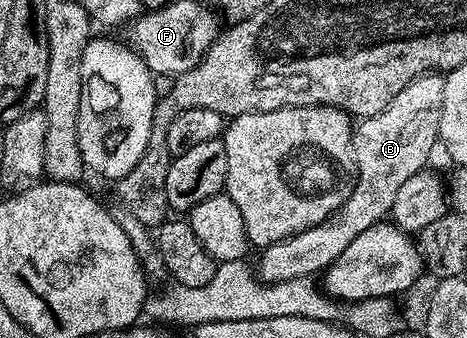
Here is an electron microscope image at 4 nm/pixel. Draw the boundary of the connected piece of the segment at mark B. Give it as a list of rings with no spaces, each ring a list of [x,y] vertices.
[[[432,71],[423,77],[414,79],[414,83],[402,87],[402,91],[398,91],[398,95],[394,95],[394,99],[390,99],[388,106],[382,111],[378,111],[378,115],[363,118],[352,131],[352,154],[356,156],[357,174],[356,186],[350,199],[346,199],[346,203],[342,203],[342,207],[338,207],[336,212],[330,214],[322,223],[293,237],[284,237],[273,245],[263,246],[261,253],[264,254],[260,257],[259,276],[265,282],[271,283],[309,277],[317,275],[316,273],[323,274],[329,265],[340,258],[342,251],[346,251],[346,247],[350,247],[350,243],[354,243],[354,239],[358,239],[358,235],[362,235],[362,231],[367,231],[369,227],[374,227],[379,221],[385,220],[392,212],[394,199],[398,196],[402,183],[406,183],[406,179],[410,179],[410,175],[425,172],[427,165],[424,164],[427,163],[432,148],[438,145],[443,98],[444,77],[439,72]]]

